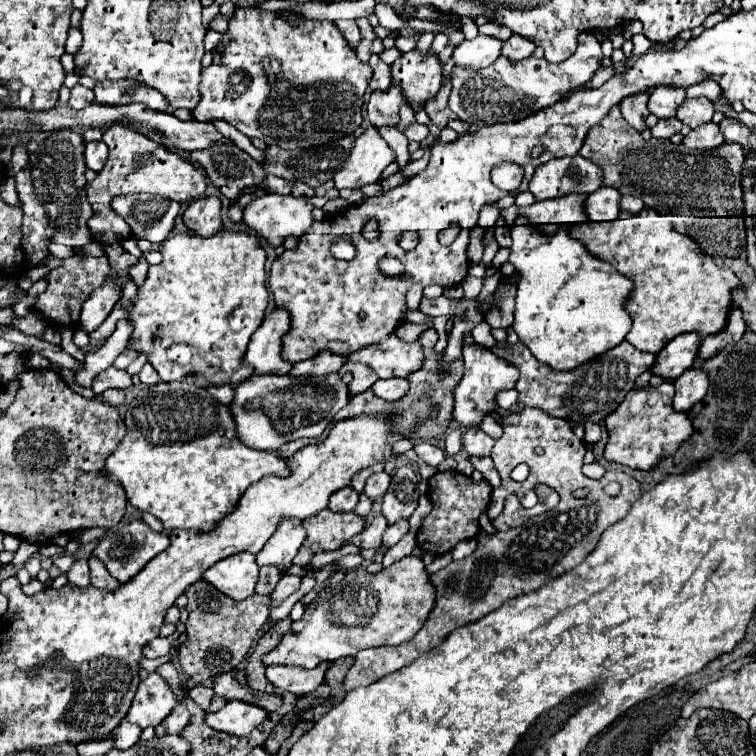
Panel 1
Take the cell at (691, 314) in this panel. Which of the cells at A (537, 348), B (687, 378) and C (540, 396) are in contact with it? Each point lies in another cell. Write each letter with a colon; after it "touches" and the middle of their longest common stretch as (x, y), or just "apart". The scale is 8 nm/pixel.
A: touches (615, 268)
B: apart
C: touches (638, 348)

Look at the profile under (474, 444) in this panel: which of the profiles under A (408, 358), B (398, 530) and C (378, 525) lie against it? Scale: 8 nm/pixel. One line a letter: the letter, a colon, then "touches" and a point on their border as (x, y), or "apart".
A: apart
B: apart
C: apart

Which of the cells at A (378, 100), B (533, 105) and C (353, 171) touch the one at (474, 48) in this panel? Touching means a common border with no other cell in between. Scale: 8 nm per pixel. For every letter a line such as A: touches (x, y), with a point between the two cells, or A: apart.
A: apart
B: touches (478, 68)
C: apart

